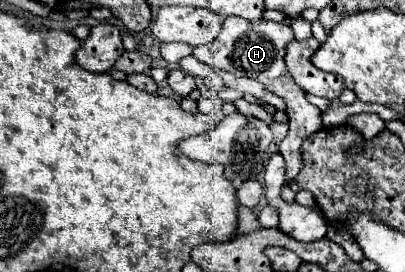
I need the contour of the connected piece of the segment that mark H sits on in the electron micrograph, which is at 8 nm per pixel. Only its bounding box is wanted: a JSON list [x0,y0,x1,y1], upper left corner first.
[192,16,322,182]

